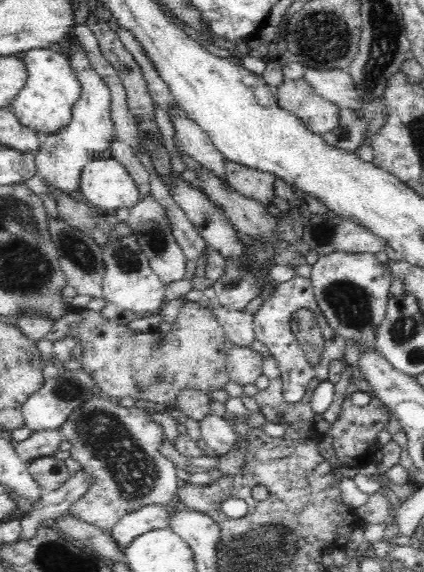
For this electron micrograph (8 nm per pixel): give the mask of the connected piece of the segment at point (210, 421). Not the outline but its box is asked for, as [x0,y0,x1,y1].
[199,414,237,451]

